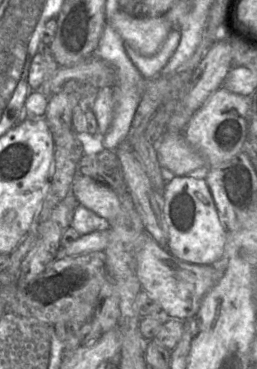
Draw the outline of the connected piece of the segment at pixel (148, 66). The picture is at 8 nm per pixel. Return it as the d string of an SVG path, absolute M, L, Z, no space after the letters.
M172 28L162 47L152 56L141 55L129 43L124 42L124 47L129 58L138 68L140 73L146 79L150 79L157 77L162 73L163 68L177 50L180 39L180 29Z

